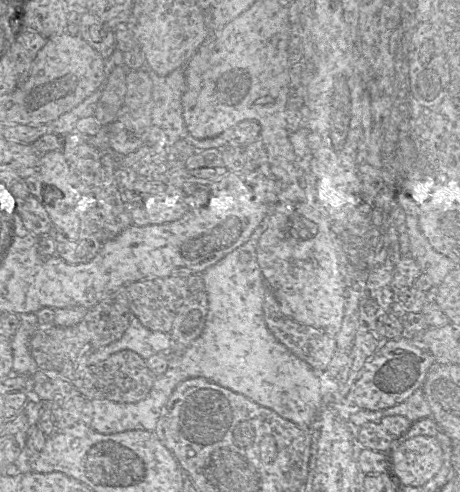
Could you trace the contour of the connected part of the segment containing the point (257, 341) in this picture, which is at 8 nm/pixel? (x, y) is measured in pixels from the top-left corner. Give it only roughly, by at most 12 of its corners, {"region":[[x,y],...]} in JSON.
{"region":[[257,245],[202,273],[200,337],[136,403],[87,400],[101,434],[154,432],[205,378],[309,431],[320,374],[269,331]]}

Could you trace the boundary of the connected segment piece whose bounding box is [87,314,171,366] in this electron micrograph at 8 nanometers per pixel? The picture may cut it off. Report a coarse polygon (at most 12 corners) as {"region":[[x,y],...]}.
{"region":[[131,314],[123,336],[87,357],[87,366],[130,350],[147,360],[171,350],[170,333]]}

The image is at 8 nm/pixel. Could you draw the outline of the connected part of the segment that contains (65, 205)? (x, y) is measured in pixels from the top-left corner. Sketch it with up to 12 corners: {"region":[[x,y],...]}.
{"region":[[63,151],[24,181],[52,224],[77,240],[80,182]]}

